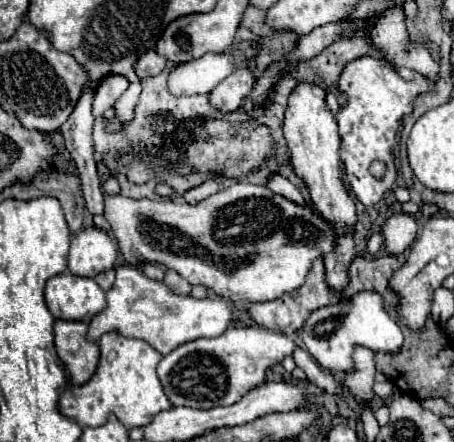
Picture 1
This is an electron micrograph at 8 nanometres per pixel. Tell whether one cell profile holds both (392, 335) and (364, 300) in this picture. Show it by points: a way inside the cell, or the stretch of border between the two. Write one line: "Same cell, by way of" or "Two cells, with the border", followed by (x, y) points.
Same cell, by way of (377, 318)

